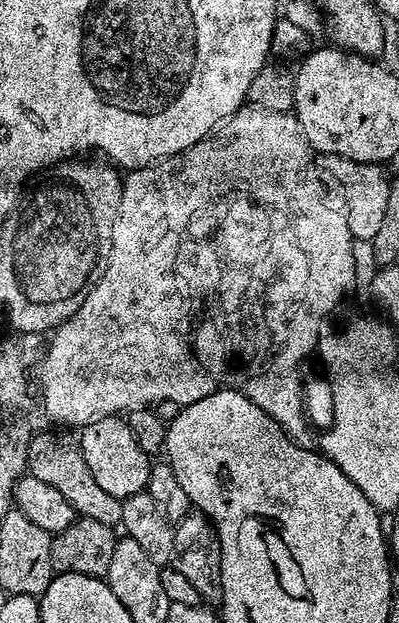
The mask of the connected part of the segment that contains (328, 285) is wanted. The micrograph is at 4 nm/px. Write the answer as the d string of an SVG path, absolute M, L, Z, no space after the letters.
M249 104L243 105L231 118L227 118L217 130L201 138L196 144L192 144L186 150L181 150L179 154L174 154L170 158L163 158L161 162L154 163L153 166L145 166L139 170L129 171L125 175L122 184L122 199L120 200L120 208L116 216L116 224L112 224L112 252L108 264L104 268L104 272L100 276L98 283L90 289L88 296L84 300L84 304L80 304L80 308L68 319L68 321L53 331L52 337L49 339L46 347L45 355L40 363L40 371L42 370L42 402L46 405L46 414L54 423L62 428L81 428L92 424L96 420L104 420L121 415L123 412L140 409L142 407L153 407L154 403L160 400L176 400L176 404L182 407L192 404L196 400L204 400L204 396L216 393L220 389L239 390L244 396L248 396L248 400L252 400L252 404L256 404L256 408L264 408L264 412L268 412L268 416L272 416L272 420L276 420L276 424L282 426L282 431L290 437L294 442L298 442L301 446L309 447L310 432L312 426L307 419L306 406L303 402L303 383L302 365L306 362L309 354L315 353L320 335L323 333L322 325L326 322L326 317L337 308L342 302L342 297L350 290L350 285L354 282L354 246L356 240L350 235L348 228L348 220L340 213L327 199L322 199L323 191L320 189L320 183L316 177L315 171L312 169L312 151L310 145L306 143L306 138L302 134L302 129L297 118L293 113L285 114L284 112L268 112L259 106Z

